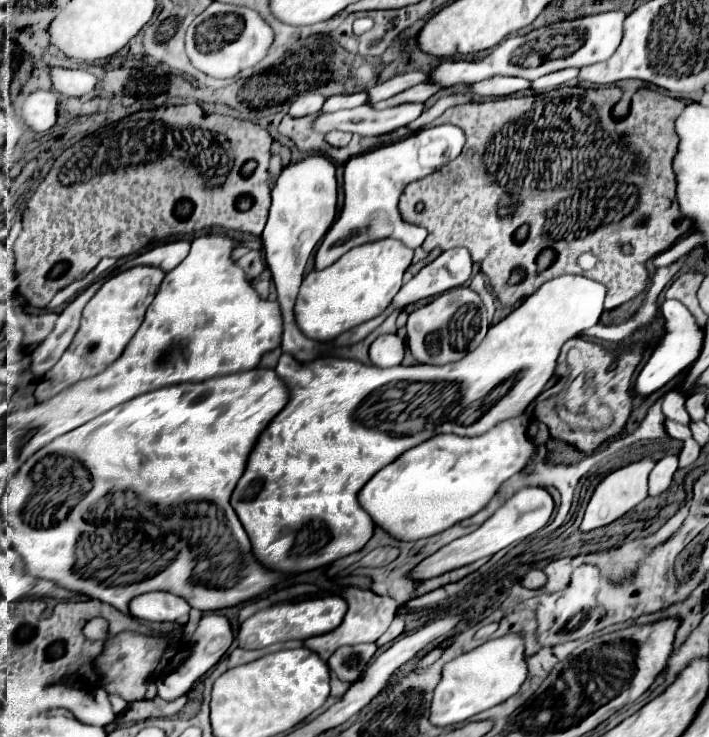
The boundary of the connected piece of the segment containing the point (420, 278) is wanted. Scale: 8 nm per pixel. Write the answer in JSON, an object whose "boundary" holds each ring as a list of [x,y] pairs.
{"boundary":[[[449,249],[443,251],[435,261],[425,265],[409,283],[405,283],[395,295],[389,309],[379,315],[387,317],[393,309],[405,307],[419,299],[445,293],[447,289],[463,285],[471,277],[471,255],[467,249]]]}

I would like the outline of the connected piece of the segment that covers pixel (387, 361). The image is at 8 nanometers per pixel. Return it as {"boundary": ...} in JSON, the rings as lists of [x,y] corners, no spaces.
{"boundary":[[[395,333],[379,335],[369,347],[371,363],[377,367],[395,367],[403,361],[403,355],[405,355],[405,343]]]}

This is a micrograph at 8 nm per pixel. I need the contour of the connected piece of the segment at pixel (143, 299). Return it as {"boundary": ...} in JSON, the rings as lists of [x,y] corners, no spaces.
{"boundary":[[[133,267],[109,277],[83,309],[81,327],[69,349],[37,383],[35,401],[47,401],[51,399],[51,395],[65,391],[67,387],[71,387],[71,383],[77,383],[79,379],[89,379],[103,373],[115,359],[119,359],[119,355],[127,347],[127,341],[131,341],[141,327],[145,311],[157,295],[163,275],[165,273],[155,267]]]}

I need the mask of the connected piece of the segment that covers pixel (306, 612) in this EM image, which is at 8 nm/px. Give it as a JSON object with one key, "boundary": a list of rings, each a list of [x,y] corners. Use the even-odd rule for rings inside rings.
{"boundary":[[[339,595],[278,603],[263,611],[257,611],[247,621],[243,621],[239,627],[239,633],[237,633],[237,643],[241,649],[263,649],[267,645],[283,643],[283,641],[291,641],[291,639],[309,639],[309,637],[323,635],[323,633],[329,633],[335,627],[339,627],[345,613],[347,613],[347,603]]]}

